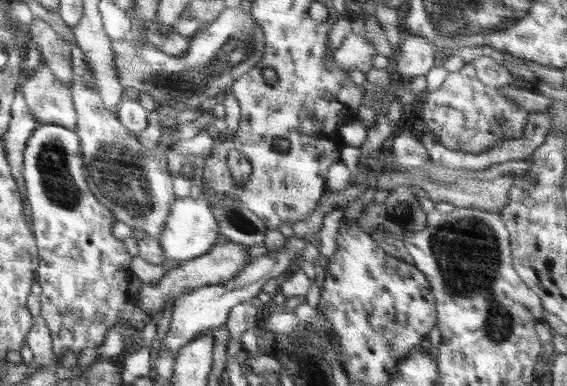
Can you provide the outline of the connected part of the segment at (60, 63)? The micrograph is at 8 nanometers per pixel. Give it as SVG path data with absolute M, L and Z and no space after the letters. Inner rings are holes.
M33 17L30 27L25 30L30 43L41 51L42 63L48 69L52 69L54 77L72 93L71 45L58 35L48 23L35 17Z

